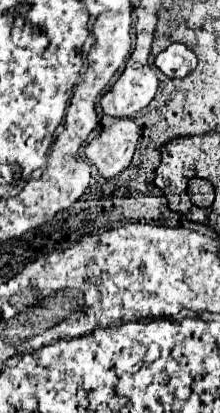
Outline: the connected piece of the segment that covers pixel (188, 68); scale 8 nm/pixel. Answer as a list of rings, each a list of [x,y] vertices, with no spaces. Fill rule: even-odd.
[[[175,42],[155,58],[155,66],[169,78],[185,78],[197,68],[197,56],[185,44]]]

